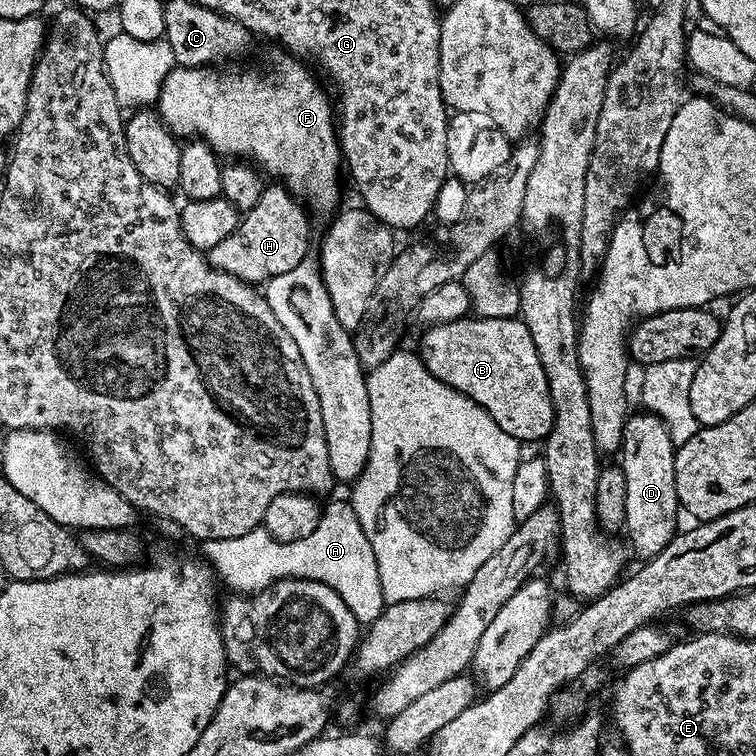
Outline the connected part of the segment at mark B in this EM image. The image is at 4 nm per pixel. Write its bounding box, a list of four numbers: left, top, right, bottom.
[418,314,554,442]

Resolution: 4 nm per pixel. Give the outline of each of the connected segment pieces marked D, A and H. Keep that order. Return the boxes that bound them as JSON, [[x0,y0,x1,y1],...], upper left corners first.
[[619,410,678,558],[200,499,386,624],[206,186,310,286]]

